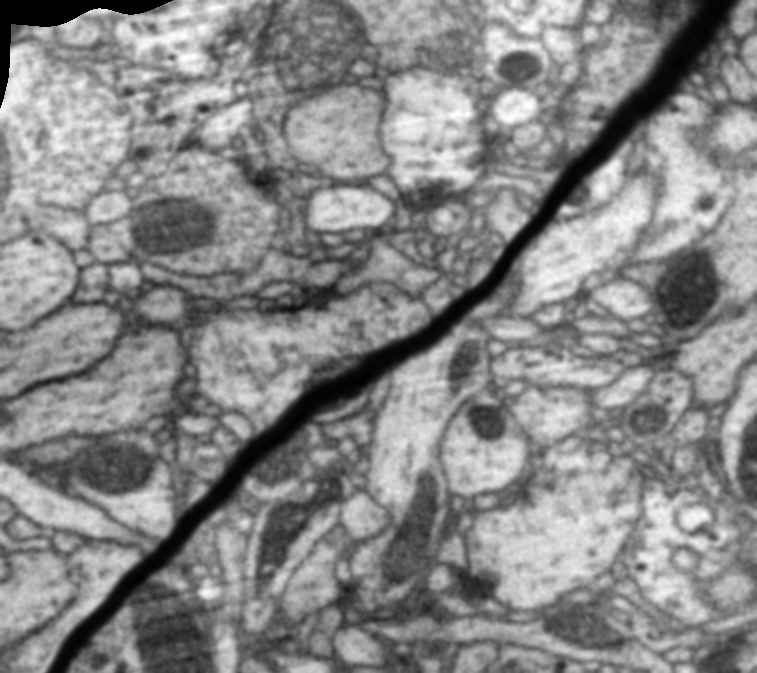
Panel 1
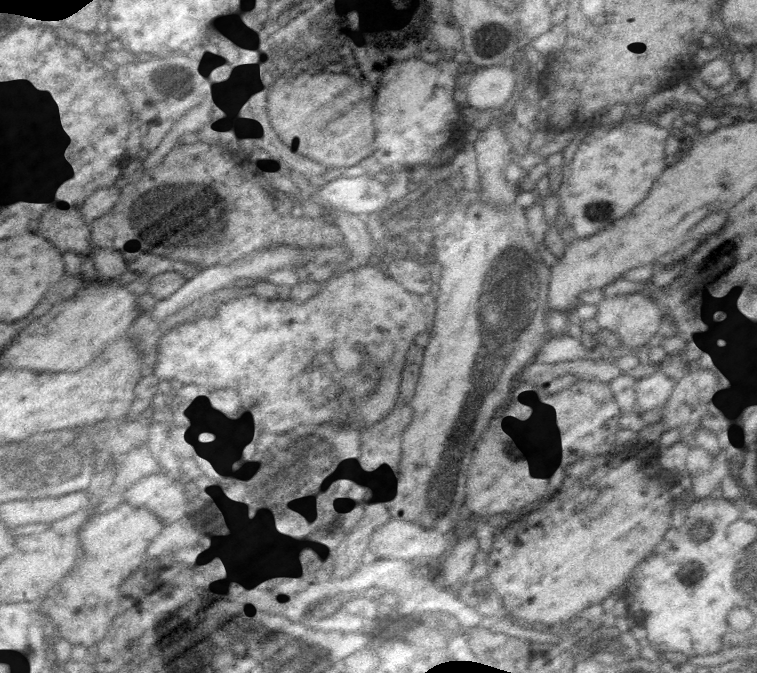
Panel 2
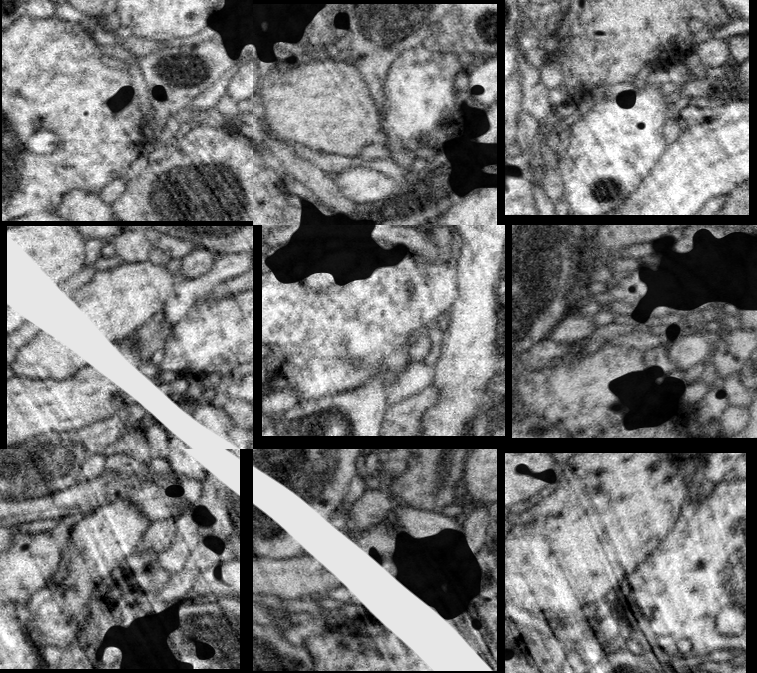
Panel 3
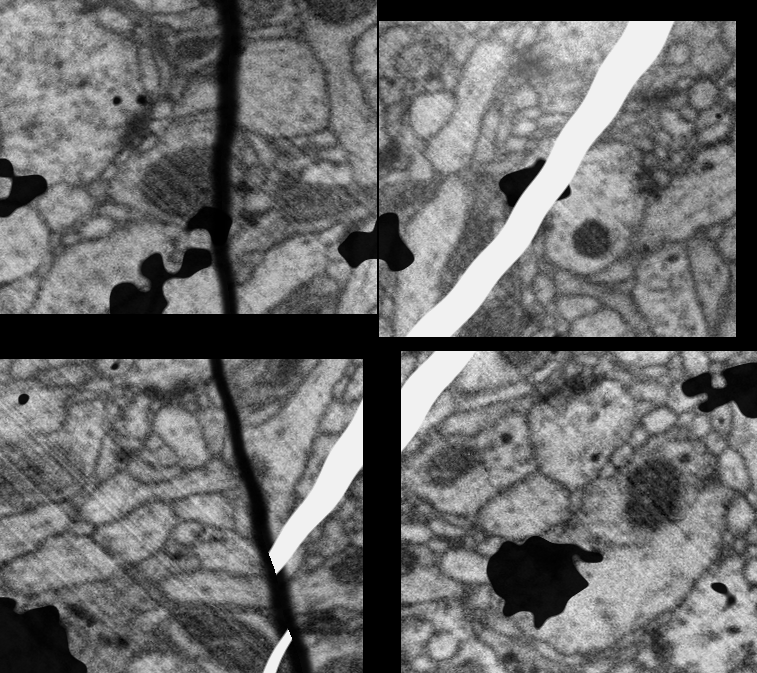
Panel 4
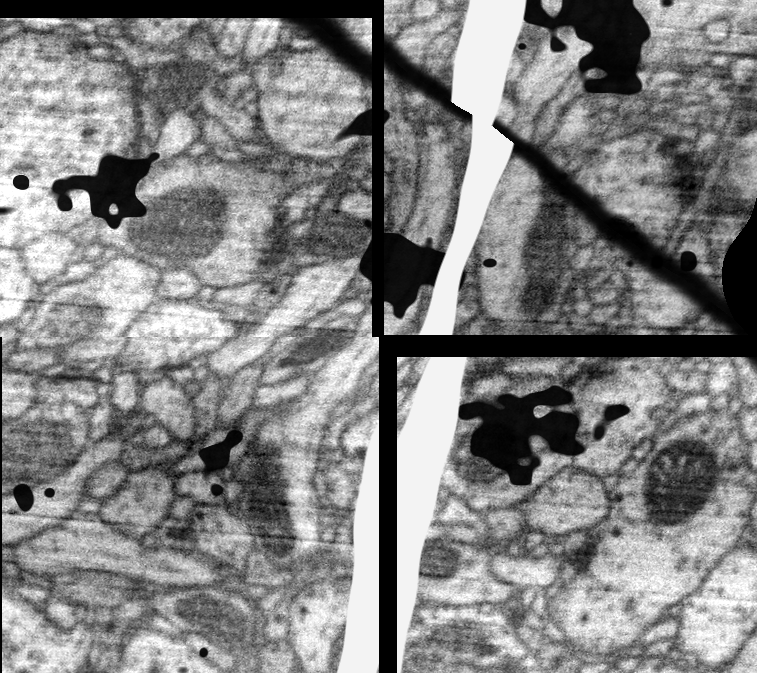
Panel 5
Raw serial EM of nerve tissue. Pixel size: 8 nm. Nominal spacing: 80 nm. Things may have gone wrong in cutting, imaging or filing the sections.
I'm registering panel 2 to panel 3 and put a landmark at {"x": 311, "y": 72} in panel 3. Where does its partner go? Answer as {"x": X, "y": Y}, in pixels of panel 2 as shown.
{"x": 309, "y": 79}

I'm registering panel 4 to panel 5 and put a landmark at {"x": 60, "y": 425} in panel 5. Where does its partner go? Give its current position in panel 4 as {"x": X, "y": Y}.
{"x": 67, "y": 447}

